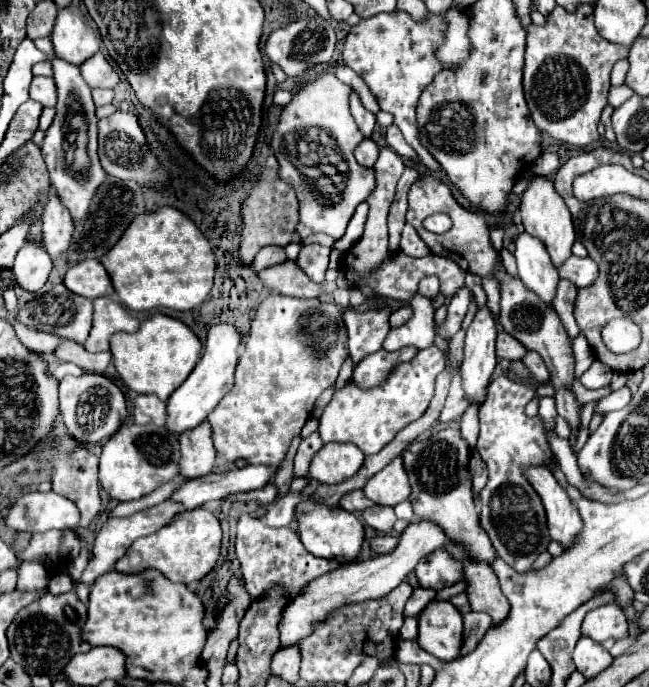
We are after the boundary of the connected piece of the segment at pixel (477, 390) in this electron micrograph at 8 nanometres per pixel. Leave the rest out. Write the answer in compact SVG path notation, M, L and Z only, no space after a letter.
M487 308L477 310L475 320L467 328L465 360L461 364L461 382L469 404L481 406L487 398L487 386L495 370L495 320Z

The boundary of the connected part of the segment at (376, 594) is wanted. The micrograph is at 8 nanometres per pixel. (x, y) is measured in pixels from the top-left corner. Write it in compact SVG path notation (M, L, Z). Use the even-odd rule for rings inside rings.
M419 520L409 524L403 534L401 534L401 542L397 544L397 548L389 554L371 558L371 560L363 560L363 562L355 562L355 564L345 564L329 574L323 574L319 578L315 578L313 582L309 582L305 586L305 590L293 598L283 614L281 614L281 622L279 622L279 632L281 632L281 648L291 646L293 642L299 642L301 638L309 636L313 632L313 624L317 620L323 620L331 610L337 610L345 604L351 602L363 602L369 598L381 598L387 592L391 592L395 586L399 586L405 576L415 569L417 562L421 558L425 558L427 554L431 554L437 548L447 546L447 536L443 534L443 530L429 522L429 520Z

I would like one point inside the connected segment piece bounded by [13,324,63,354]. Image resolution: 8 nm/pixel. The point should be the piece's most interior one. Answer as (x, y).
(38, 341)

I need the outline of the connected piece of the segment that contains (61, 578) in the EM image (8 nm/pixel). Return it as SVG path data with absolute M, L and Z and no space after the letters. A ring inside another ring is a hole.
M57 574L49 580L49 586L47 586L49 592L53 594L61 594L61 592L69 592L73 590L73 580L67 576L67 574Z

